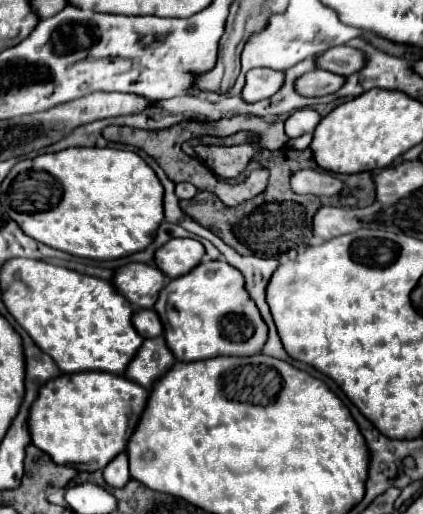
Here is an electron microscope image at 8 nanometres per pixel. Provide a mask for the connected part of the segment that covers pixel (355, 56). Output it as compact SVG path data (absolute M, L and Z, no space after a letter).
M349 45L331 47L317 59L317 67L347 77L357 73L357 69L365 67L365 53Z

